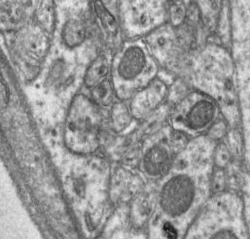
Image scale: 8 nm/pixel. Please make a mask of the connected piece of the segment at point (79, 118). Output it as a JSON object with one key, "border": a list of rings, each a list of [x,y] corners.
{"border":[[[76,94],[65,121],[66,146],[77,154],[96,154],[101,150],[99,131],[99,106],[84,94]]]}

